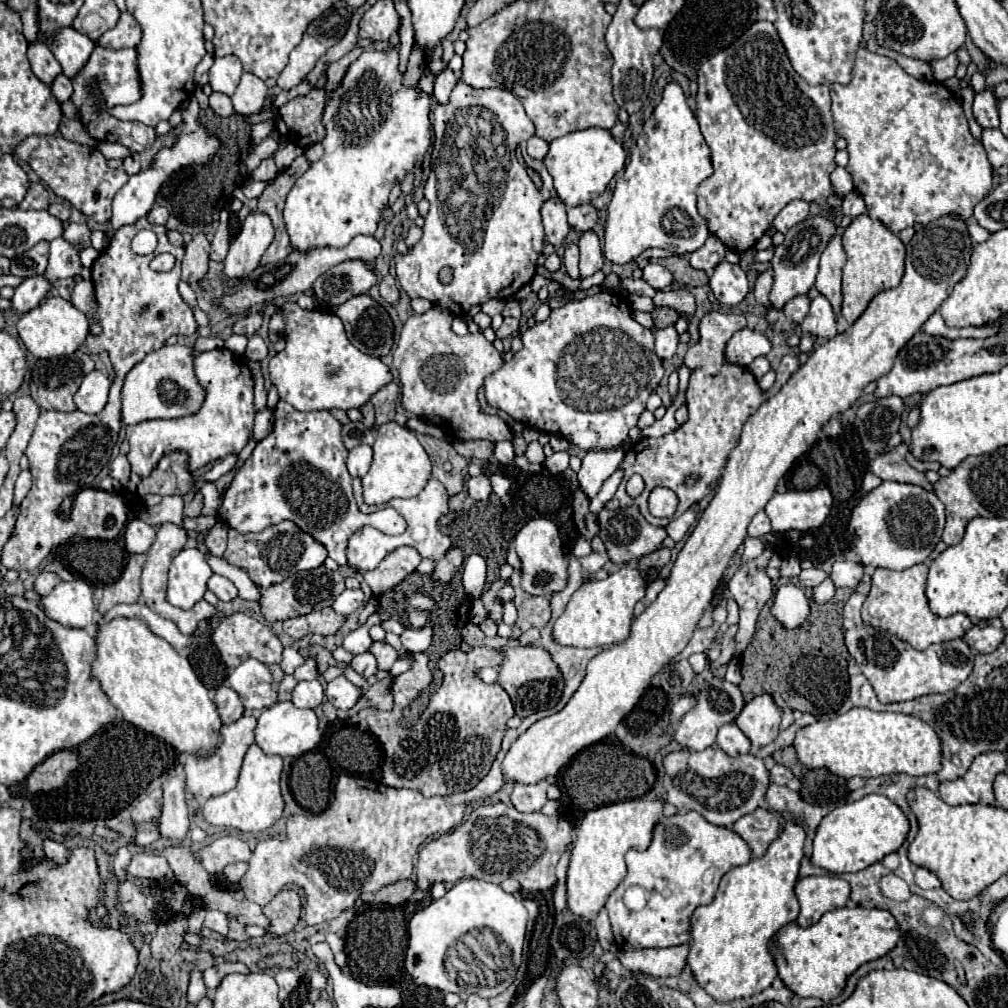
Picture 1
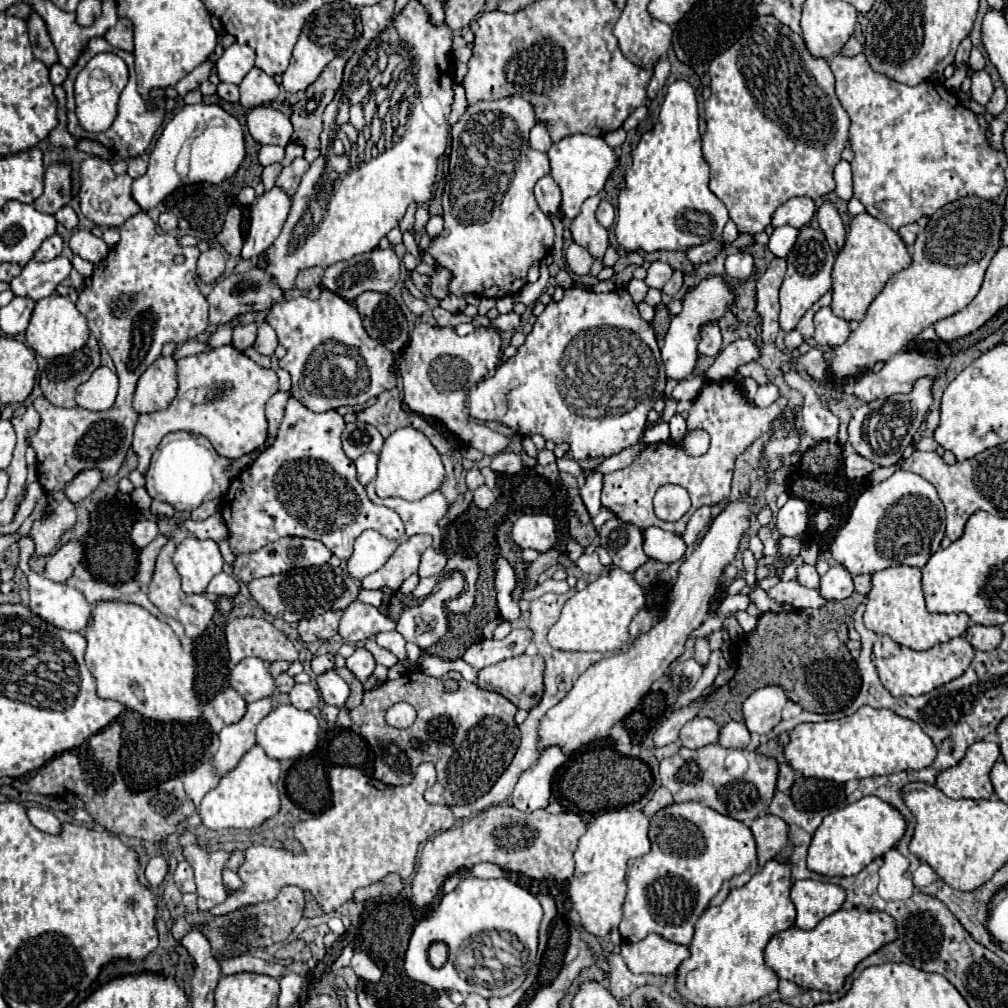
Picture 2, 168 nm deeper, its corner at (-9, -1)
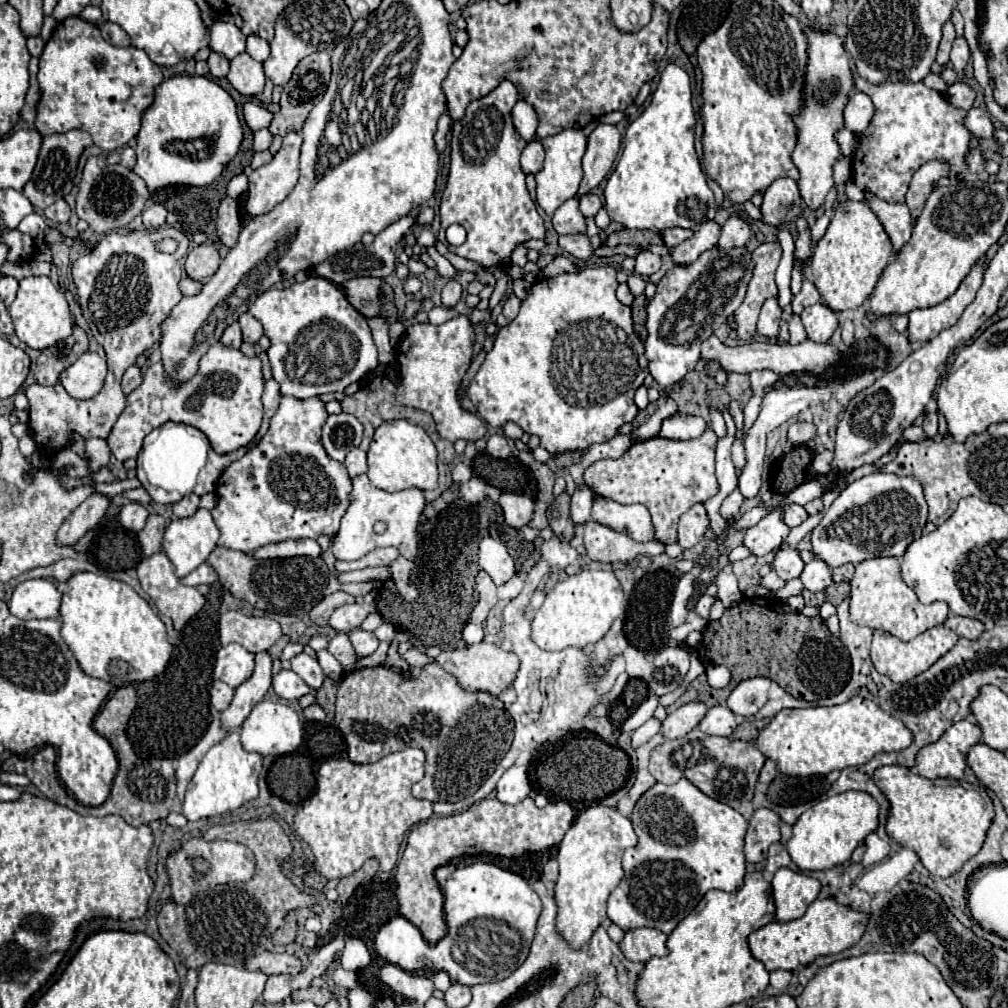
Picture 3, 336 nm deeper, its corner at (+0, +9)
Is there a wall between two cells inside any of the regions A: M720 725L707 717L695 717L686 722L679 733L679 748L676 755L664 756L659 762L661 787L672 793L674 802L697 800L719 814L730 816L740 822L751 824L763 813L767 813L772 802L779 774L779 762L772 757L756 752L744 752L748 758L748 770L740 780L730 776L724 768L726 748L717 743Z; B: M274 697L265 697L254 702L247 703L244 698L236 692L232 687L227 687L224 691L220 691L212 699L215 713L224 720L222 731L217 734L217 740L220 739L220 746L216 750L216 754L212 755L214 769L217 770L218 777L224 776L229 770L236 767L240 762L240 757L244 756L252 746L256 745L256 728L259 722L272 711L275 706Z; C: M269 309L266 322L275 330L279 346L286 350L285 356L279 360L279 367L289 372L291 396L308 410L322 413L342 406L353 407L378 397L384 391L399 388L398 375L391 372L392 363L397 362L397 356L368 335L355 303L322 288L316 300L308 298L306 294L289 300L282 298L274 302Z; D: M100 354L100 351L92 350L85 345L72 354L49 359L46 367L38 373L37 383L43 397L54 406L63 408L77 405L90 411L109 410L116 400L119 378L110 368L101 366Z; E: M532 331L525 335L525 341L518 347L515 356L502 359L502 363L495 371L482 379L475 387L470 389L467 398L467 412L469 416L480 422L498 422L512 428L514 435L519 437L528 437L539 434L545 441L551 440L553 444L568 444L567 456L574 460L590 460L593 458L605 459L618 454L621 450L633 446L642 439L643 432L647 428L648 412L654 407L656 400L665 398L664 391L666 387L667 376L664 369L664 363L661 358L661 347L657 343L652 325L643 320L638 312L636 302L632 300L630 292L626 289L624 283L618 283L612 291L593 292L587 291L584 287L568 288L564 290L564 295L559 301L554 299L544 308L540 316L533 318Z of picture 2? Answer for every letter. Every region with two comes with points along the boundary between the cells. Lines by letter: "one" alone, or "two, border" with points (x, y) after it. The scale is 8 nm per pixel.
A: two, border (716, 743), (694, 748), (681, 747)
B: two, border (247, 703), (243, 715), (237, 721), (226, 725)
C: one
D: two, border (100, 364), (76, 389), (74, 399), (77, 404)
E: one

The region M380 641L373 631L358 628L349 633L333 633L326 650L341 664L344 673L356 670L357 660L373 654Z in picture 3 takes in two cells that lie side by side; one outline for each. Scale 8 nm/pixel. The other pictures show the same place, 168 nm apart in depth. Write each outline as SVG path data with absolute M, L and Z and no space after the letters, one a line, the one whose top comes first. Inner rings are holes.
M359 627L349 632L348 635L355 653L357 653L360 658L373 654L373 652L377 650L377 647L379 647L380 641L373 631L363 630Z
M339 632L331 634L329 646L326 650L341 664L344 673L357 669L357 660L360 660L360 657L353 649L348 633Z

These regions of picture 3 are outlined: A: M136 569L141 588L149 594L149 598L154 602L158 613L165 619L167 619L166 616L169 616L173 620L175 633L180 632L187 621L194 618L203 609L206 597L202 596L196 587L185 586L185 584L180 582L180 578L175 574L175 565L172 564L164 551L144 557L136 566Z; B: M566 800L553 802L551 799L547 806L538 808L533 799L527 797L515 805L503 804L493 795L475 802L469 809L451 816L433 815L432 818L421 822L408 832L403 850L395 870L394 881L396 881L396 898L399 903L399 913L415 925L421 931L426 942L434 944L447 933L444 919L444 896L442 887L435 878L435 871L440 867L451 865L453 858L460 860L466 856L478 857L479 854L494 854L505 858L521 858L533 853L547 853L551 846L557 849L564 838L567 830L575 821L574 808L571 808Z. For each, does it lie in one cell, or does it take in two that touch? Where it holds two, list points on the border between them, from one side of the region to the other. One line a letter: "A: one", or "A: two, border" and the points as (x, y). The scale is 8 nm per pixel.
A: one
B: one

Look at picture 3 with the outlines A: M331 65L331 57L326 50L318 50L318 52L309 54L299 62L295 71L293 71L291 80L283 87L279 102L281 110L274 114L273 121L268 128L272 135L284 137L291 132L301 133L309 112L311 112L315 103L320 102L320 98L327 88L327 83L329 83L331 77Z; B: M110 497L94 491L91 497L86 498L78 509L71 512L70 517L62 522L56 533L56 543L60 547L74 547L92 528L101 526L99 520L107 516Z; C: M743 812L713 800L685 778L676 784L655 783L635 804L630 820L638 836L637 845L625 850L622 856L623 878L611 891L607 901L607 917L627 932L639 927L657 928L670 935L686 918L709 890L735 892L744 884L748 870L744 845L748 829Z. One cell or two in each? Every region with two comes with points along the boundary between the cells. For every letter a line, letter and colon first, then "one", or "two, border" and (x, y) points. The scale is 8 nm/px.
A: one
B: one
C: one

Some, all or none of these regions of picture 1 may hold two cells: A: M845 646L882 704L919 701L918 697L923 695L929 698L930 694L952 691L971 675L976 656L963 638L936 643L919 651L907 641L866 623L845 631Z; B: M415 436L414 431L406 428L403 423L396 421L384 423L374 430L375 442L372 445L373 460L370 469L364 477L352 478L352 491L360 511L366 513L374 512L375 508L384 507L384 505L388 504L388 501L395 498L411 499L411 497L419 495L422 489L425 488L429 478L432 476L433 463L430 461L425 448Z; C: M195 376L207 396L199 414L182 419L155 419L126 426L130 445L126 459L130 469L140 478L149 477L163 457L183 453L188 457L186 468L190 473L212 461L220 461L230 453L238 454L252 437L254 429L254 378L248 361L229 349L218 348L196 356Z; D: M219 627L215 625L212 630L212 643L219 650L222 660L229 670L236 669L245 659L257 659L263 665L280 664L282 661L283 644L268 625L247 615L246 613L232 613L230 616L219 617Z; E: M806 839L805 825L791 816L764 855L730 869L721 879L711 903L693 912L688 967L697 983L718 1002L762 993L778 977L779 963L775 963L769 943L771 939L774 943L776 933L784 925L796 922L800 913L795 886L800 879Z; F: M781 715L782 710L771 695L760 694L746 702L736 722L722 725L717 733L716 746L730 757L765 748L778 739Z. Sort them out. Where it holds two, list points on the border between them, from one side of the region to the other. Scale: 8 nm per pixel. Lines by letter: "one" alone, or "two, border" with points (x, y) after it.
A: one
B: two, border (362, 478), (361, 496), (367, 504), (376, 507)
C: one
D: one
E: one
F: two, border (736, 722), (735, 724), (749, 739), (753, 748)

